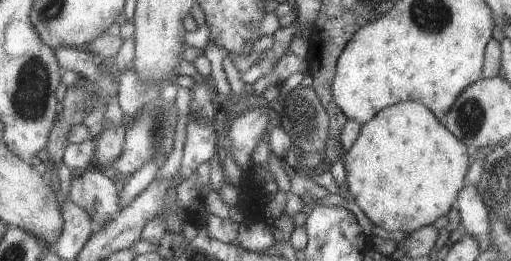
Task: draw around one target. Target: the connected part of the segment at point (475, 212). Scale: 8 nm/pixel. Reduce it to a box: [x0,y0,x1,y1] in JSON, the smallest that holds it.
[452,184,490,238]

